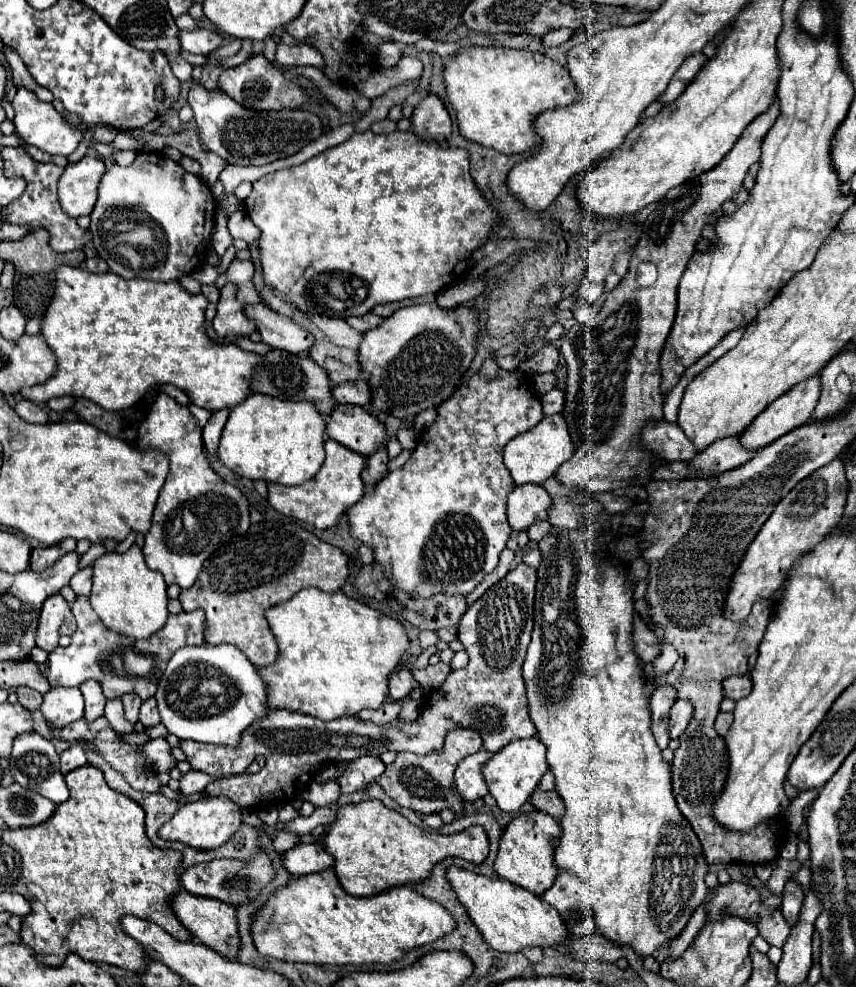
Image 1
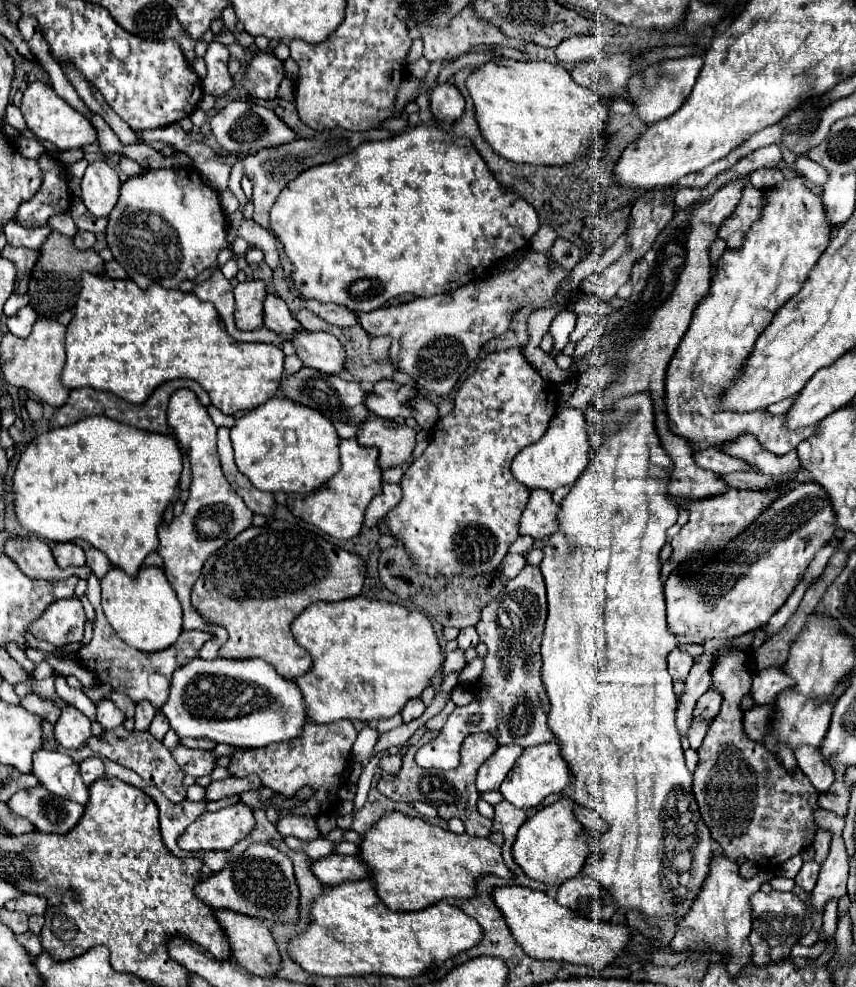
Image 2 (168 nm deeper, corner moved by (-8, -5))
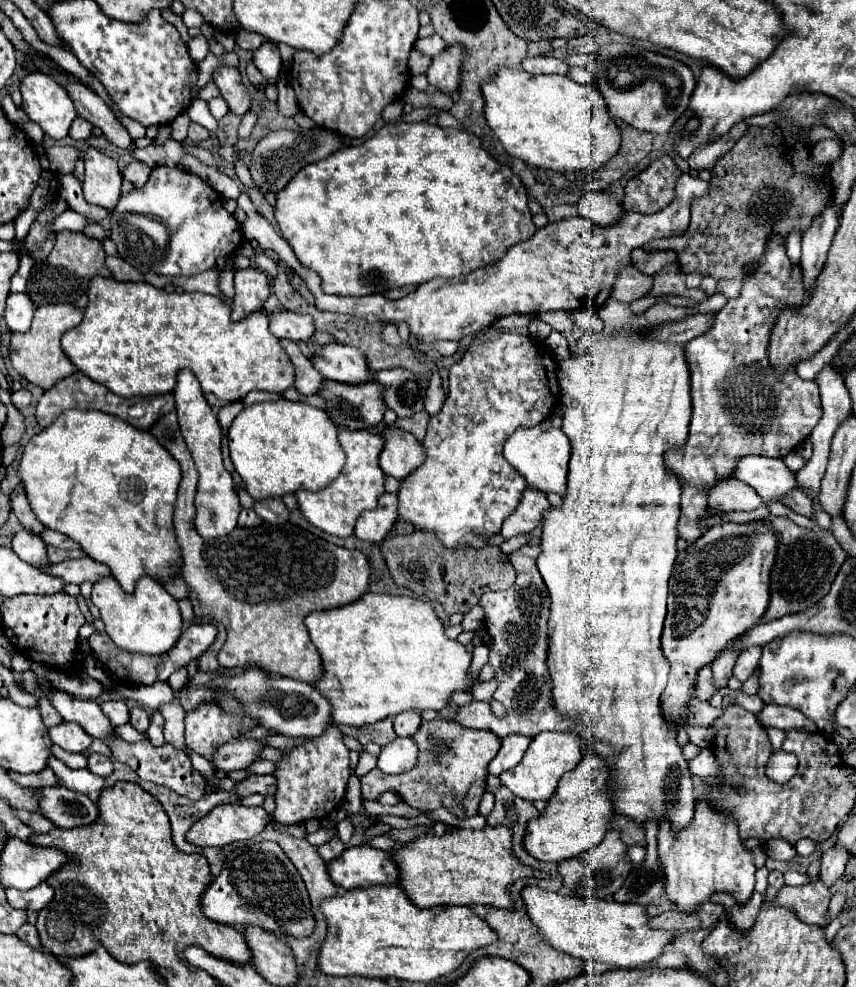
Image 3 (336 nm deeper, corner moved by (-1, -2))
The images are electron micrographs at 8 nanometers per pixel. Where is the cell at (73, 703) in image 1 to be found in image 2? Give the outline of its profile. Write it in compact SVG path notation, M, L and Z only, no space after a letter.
M68 705L62 709L62 715L54 725L54 737L66 749L80 749L92 737L90 719L76 707Z

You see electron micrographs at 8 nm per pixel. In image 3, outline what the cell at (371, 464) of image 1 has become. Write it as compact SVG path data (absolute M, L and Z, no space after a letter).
M385 492L381 494L375 510L367 510L365 514L359 516L355 524L355 534L361 540L379 544L391 532L395 520L397 520L397 496Z

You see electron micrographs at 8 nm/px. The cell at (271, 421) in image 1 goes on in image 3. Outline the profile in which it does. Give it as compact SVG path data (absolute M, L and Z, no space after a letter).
M279 398L275 402L259 402L245 408L229 428L229 452L235 472L243 478L247 492L255 500L279 498L287 492L293 494L297 490L321 490L337 478L345 462L345 454L337 440L337 428L333 426L333 422L329 422L329 416L315 406L291 402L285 398Z

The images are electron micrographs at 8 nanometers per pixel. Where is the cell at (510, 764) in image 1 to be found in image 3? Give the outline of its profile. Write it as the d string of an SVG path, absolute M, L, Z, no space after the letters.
M541 732L541 734L537 734L537 738L531 740L529 748L525 750L523 760L515 768L503 772L499 776L499 780L501 780L503 786L507 786L515 796L519 796L523 800L529 800L529 802L533 802L533 800L549 800L551 794L557 788L559 778L565 772L573 770L581 762L581 758L583 758L583 744L577 738L577 734Z

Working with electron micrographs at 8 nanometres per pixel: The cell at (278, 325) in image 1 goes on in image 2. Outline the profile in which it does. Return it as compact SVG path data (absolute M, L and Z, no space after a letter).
M300 331L294 335L294 347L298 357L306 367L320 369L322 373L340 375L344 371L344 347L340 341L330 333L312 333L312 331Z

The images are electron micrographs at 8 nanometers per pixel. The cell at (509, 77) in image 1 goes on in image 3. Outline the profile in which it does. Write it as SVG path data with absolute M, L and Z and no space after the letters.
M503 68L481 84L485 100L485 120L505 152L523 160L529 166L573 172L601 168L621 146L621 134L615 120L609 116L605 100L593 86L583 86L561 74L529 74L521 68Z

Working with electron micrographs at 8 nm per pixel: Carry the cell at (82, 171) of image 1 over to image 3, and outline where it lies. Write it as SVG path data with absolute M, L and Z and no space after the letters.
M89 148L85 152L83 196L89 204L113 210L121 196L121 172L117 162L107 154Z

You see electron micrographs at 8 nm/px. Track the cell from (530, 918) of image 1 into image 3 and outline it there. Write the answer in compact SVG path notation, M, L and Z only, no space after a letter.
M525 886L521 890L521 898L527 908L527 916L529 916L531 924L537 928L537 932L541 934L545 944L549 944L551 948L565 952L573 958L601 962L601 964L607 964L609 968L639 968L641 964L647 964L647 962L655 960L657 956L661 956L663 948L669 944L669 940L673 936L671 932L651 930L647 926L647 922L649 922L647 914L639 906L621 906L617 902L607 902L607 900L599 900L599 898L581 900L581 898L563 896L559 892L543 890L539 886Z

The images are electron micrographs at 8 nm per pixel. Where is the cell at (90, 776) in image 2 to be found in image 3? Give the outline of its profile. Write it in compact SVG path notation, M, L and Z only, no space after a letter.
M89 754L89 764L87 764L87 768L93 772L93 774L97 774L99 778L105 778L105 776L109 776L111 774L111 770L113 770L113 764L111 764L111 760L107 758L107 756L103 756L103 754Z

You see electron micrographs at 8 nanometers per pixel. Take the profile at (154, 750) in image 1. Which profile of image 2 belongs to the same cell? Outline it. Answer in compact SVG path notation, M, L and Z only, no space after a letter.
M178 745L172 755L176 757L178 765L192 777L202 777L202 775L210 775L216 767L218 755L214 751L204 751L204 749L188 749Z

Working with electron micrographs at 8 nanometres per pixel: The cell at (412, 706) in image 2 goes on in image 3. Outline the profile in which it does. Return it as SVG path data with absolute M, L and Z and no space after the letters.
M403 710L393 718L393 724L397 736L413 736L421 724L421 716L417 710Z

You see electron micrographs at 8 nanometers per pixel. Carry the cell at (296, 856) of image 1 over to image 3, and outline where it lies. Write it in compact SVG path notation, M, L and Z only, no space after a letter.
M353 846L343 850L341 856L327 864L327 870L333 884L341 890L397 882L397 868L391 854L369 846Z

